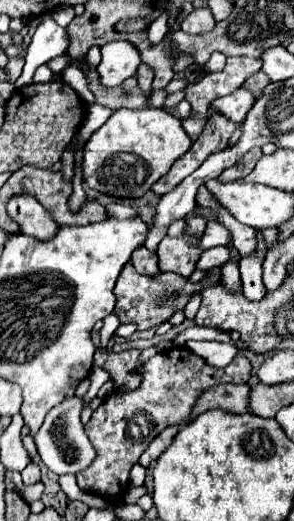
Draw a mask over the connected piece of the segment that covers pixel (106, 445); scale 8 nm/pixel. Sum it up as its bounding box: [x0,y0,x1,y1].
[78,348,250,502]

